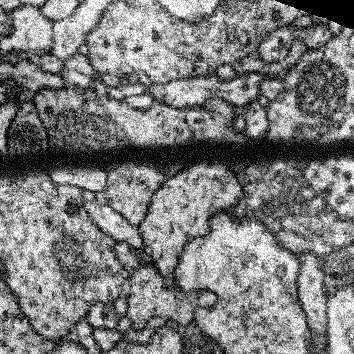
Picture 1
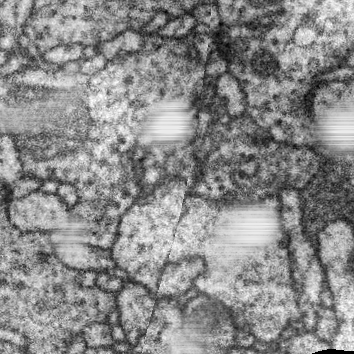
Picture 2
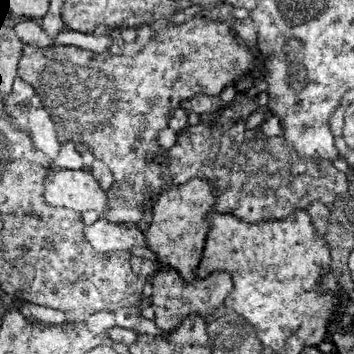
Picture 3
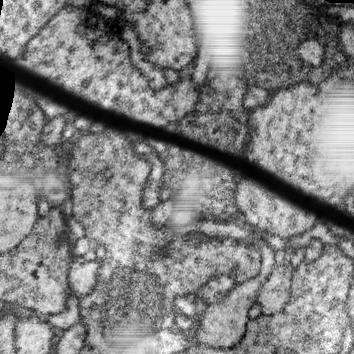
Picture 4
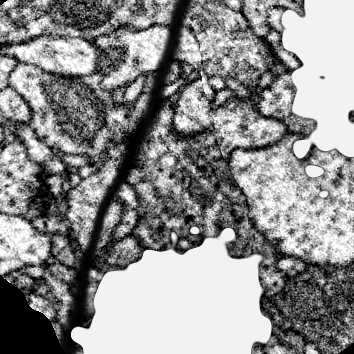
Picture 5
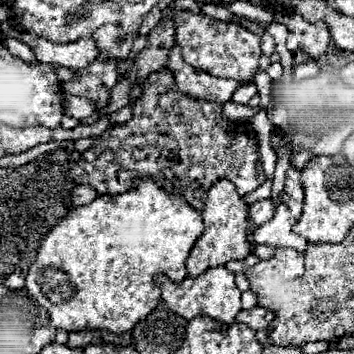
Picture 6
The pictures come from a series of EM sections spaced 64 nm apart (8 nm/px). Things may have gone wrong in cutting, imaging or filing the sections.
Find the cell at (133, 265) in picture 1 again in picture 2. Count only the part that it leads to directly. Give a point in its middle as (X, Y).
(109, 284)

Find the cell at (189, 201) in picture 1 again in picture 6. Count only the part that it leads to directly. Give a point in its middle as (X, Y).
(224, 217)

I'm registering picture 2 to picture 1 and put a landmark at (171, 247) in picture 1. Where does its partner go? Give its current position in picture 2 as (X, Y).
(148, 261)

